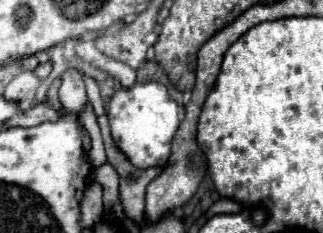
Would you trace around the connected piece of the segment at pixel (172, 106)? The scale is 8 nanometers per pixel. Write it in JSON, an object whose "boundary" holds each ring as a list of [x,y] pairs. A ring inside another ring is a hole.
{"boundary":[[[159,82],[135,84],[133,88],[115,86],[111,102],[107,104],[110,123],[114,124],[113,138],[117,146],[125,152],[125,156],[135,164],[136,168],[147,169],[153,166],[163,168],[171,156],[171,140],[179,128],[181,112],[179,104],[169,96],[167,88]]]}

